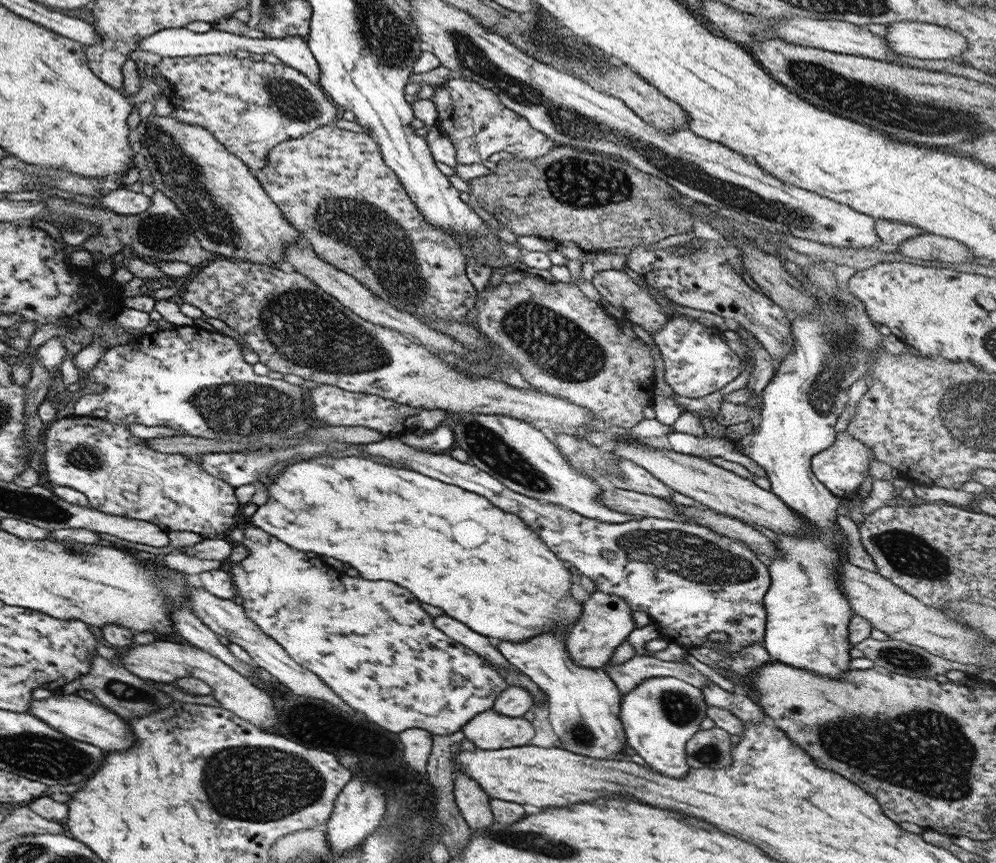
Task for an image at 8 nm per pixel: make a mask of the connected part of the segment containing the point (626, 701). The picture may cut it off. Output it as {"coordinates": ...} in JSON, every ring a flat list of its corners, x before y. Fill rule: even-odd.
{"coordinates":[[646,678,622,696,620,721,626,742,634,749,636,759,656,772,670,778,686,778,691,766,686,762,686,742,699,732,700,722,706,718,707,702,702,690,680,678]]}

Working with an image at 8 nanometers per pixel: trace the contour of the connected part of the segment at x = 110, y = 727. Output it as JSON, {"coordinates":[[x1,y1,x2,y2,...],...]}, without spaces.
{"coordinates":[[53,692,52,696,47,699,31,699,28,713,41,718,43,722,58,732,74,740,98,746,102,750,124,752,136,744,136,738,134,738,134,732,130,730,130,724,126,724,124,718,120,718,118,714,114,714,114,711,110,711,96,700,87,700,75,694,64,695]]}

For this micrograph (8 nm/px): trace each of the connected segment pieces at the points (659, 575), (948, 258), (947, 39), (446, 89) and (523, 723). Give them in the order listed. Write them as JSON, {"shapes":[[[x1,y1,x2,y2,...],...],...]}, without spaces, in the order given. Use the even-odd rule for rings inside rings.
{"shapes":[[[384,438,380,442,362,445,373,456,388,458,393,462,402,462,419,474,434,478,439,482,462,487,487,498,499,510,516,514,532,531,542,537,542,541,558,555,558,558,570,562,581,576,594,581,598,591,622,598,634,611,646,612,660,635,669,643,676,643,688,649,694,646,709,645,710,648,724,652,742,652,750,644,763,644,766,624,765,595,771,586,769,568,766,567,746,543,718,534,704,526,694,523,680,523,660,518,639,518,630,522,607,523,582,514,577,514,565,506,542,503,538,499,514,492,501,484,496,478,470,463,463,464,449,455,449,452,420,452,406,446,400,438],[602,552,614,552,613,558,605,558],[710,633,728,633,726,644,713,643]],[[920,233,895,246,895,254,900,253,918,260,940,260,956,264,972,263,976,258,962,242,930,233]],[[898,21,887,24,885,42,892,52,924,60,957,60,968,50,966,40,936,23]],[[450,76,442,88,432,89,432,102,438,112,436,125,452,141,457,163,487,164,488,157,496,152,510,152,519,159,534,161,556,146,553,140,532,128,522,116,505,108,492,90,480,86,478,82]],[[492,709,472,717,462,726,465,738,484,750,526,746,534,738,534,727,524,717,502,716]]]}

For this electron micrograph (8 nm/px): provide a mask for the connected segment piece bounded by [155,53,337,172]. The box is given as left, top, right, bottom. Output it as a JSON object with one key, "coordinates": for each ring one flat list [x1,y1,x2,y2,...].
{"coordinates":[[229,53,163,58,155,70,172,84,169,99,175,112,171,116,209,130,228,152,257,172,278,143,336,121,337,110,324,91,286,64,252,61]]}

